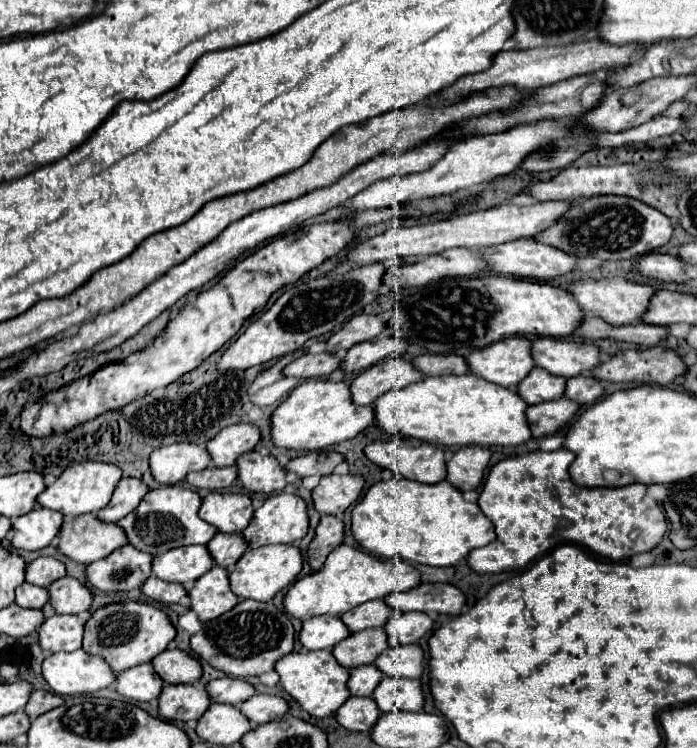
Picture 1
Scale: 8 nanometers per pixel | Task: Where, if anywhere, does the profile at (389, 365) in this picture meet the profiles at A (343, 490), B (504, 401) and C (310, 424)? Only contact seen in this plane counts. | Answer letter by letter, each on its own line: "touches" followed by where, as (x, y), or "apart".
A: apart
B: touches (397, 388)
C: touches (353, 401)

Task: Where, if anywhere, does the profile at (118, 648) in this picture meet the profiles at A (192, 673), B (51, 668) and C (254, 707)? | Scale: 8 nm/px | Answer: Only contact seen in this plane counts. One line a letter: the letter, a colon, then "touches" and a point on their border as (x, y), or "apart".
A: touches (159, 653)
B: touches (100, 659)
C: apart

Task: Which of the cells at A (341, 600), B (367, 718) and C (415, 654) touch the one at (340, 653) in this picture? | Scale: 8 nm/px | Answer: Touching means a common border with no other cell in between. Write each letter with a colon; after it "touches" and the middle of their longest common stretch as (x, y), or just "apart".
A: apart
B: apart
C: touches (379, 655)

